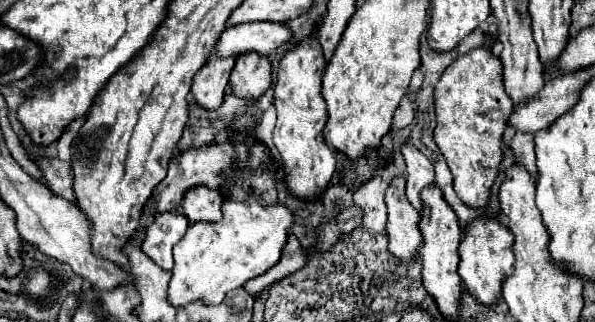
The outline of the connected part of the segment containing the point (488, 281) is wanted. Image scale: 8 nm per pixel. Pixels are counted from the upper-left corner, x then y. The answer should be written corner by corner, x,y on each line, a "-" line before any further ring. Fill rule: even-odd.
495,218
475,220
467,226
463,242
459,246
461,262
459,276
467,288
467,292
483,306
495,306
501,298
503,282
509,274
513,274
515,254
513,254
513,234
509,228
501,226

